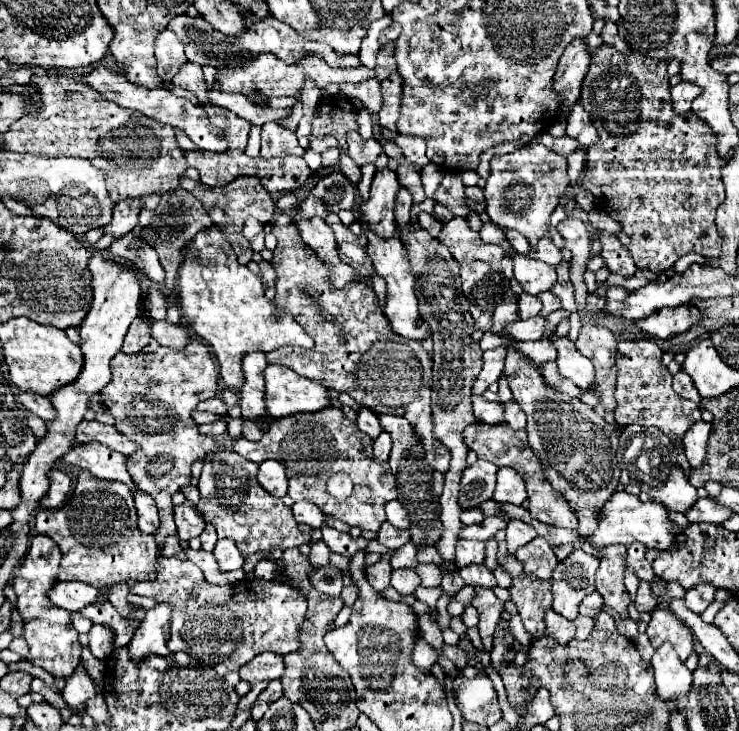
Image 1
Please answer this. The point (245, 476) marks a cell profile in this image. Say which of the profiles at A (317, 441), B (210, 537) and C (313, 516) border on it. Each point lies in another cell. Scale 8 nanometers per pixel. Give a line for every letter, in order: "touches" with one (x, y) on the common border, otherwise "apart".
A: touches (244, 456)
B: touches (215, 529)
C: touches (294, 517)

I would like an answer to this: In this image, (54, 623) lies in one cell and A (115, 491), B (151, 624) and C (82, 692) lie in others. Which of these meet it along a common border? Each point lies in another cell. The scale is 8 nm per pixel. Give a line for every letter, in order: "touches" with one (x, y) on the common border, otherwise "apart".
A: touches (58, 549)
B: apart
C: touches (73, 669)

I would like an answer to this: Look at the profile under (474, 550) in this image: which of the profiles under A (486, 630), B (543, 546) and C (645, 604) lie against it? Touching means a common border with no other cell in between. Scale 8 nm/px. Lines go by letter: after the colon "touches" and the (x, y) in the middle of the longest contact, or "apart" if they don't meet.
A: apart
B: apart
C: apart

